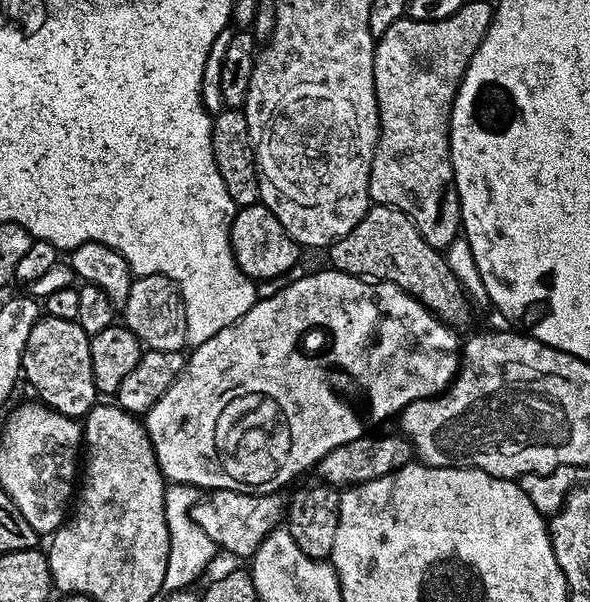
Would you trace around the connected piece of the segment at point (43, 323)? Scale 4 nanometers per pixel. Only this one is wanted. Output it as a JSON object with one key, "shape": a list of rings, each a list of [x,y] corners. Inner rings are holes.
{"shape":[[[41,316],[25,345],[22,376],[35,388],[39,396],[36,398],[63,417],[86,418],[87,412],[97,403],[91,362],[91,337],[78,321]]]}

